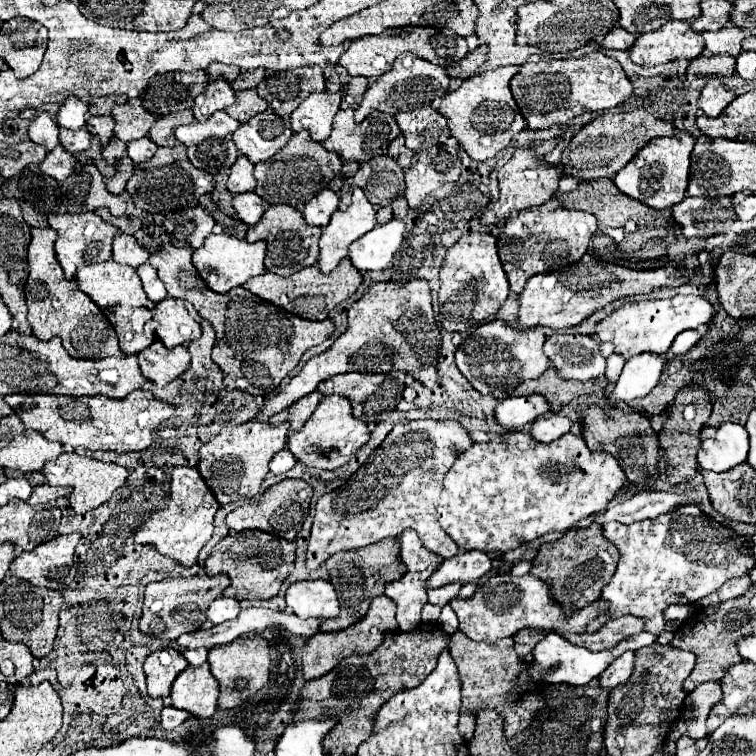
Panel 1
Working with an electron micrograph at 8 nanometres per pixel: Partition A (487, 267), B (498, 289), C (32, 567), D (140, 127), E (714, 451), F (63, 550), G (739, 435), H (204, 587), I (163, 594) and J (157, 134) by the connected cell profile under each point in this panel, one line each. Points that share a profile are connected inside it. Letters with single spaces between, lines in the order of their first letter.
A B
C F
D
E G
H I
J

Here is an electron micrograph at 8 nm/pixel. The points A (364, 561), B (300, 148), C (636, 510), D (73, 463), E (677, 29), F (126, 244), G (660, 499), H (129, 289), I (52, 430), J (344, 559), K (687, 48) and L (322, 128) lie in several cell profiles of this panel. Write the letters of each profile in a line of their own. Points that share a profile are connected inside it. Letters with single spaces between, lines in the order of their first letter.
A J
B
C G
D
E K
F
H
I
L

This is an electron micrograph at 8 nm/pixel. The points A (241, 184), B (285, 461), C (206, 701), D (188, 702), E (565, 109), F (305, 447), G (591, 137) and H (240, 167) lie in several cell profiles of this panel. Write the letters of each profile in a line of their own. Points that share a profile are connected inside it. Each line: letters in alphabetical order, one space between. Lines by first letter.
A H
B
C D
E
F
G

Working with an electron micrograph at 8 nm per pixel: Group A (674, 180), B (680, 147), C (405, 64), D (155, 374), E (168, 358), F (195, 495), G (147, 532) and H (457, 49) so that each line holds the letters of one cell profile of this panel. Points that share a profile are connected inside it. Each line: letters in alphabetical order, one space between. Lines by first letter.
A B
C
D E
F G
H

